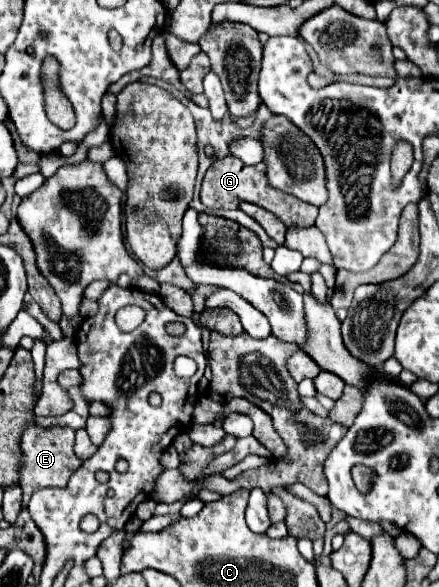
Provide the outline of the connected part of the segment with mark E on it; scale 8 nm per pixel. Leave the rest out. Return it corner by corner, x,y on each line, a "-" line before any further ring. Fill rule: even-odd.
53,426
49,430
41,428
27,428
27,432
21,438
23,444
23,470
21,470
21,490
23,490
23,508
27,506
27,500
35,490
47,488
47,486
65,486
67,476
75,472
75,468
81,466
81,460
77,460
73,452
75,444
75,430
73,428
59,428

